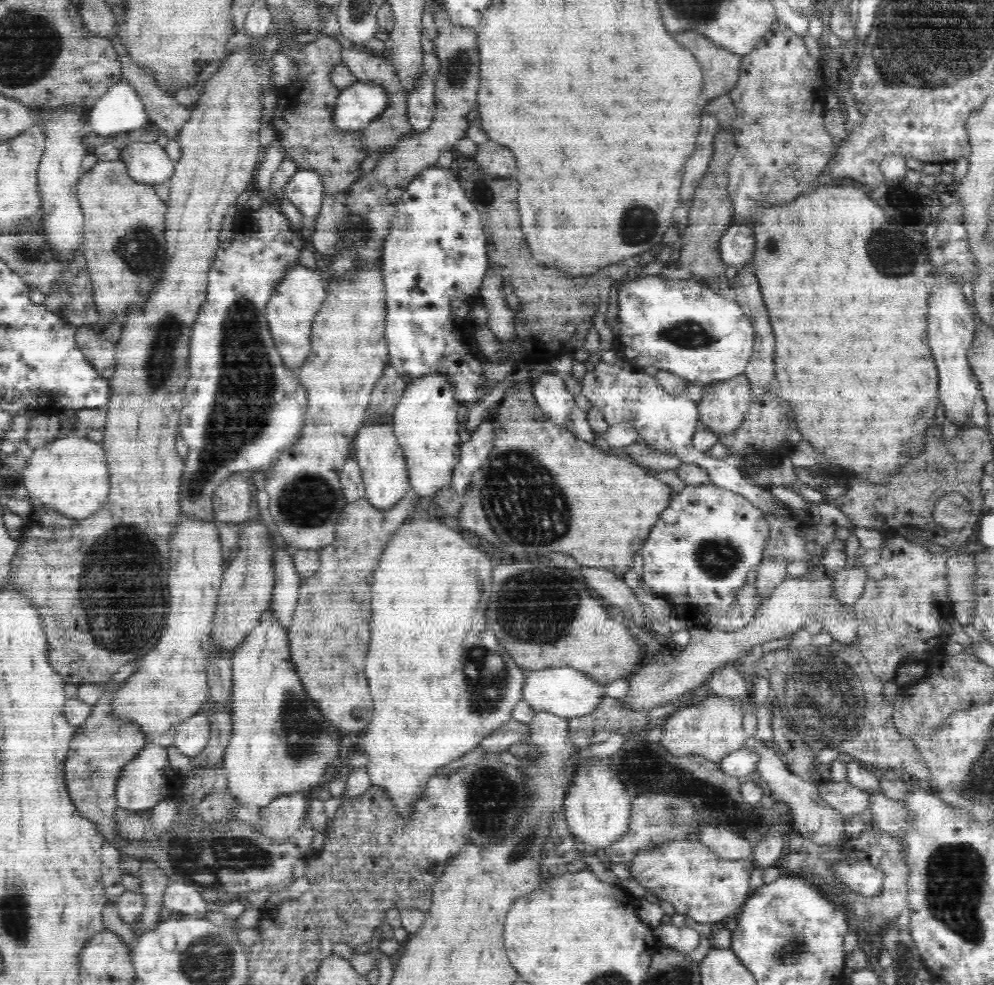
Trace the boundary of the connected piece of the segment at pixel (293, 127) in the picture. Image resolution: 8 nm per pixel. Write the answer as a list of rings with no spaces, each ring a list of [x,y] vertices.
[[[339,37],[337,38],[320,38],[312,43],[304,44],[302,50],[298,48],[284,49],[284,53],[291,57],[293,62],[299,67],[299,76],[296,80],[286,88],[279,91],[279,100],[281,103],[275,106],[274,112],[271,114],[271,126],[277,134],[277,140],[286,152],[286,158],[290,158],[299,170],[310,169],[316,171],[320,179],[325,193],[337,196],[346,188],[350,187],[354,180],[361,175],[361,164],[364,158],[369,153],[369,148],[365,146],[362,138],[364,133],[362,129],[355,129],[354,132],[349,132],[348,129],[337,128],[334,121],[334,107],[337,103],[337,98],[341,93],[341,89],[332,85],[330,74],[333,68],[340,62],[340,52],[345,44]]]

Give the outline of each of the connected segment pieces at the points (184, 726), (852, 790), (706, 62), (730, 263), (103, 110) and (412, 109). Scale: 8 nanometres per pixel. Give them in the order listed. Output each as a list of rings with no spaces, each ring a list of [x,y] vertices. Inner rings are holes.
[[[205,712],[197,713],[184,719],[177,726],[177,734],[173,745],[186,756],[196,756],[208,744],[210,723]]]
[[[825,780],[825,783],[818,782],[817,787],[820,798],[830,808],[835,808],[840,812],[845,822],[859,814],[864,814],[864,818],[868,822],[868,805],[872,792],[860,790],[857,786],[846,781],[832,782]]]
[[[694,31],[674,34],[674,40],[688,48],[704,73],[704,99],[710,100],[728,94],[741,75],[741,55],[717,47],[706,36]]]
[[[730,225],[721,240],[721,259],[727,268],[734,268],[737,271],[746,261],[752,261],[754,235],[748,225]]]
[[[126,82],[110,87],[89,110],[91,130],[102,136],[116,136],[146,127],[146,109],[135,88]]]
[[[426,73],[420,76],[416,86],[407,94],[407,109],[411,130],[415,134],[424,132],[435,115],[434,80]]]

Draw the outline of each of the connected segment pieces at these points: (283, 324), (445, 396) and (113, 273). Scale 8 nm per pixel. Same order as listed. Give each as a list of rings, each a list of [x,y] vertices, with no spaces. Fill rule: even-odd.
[[[296,264],[286,272],[277,293],[266,303],[267,323],[271,338],[274,340],[279,358],[282,359],[283,366],[286,366],[287,370],[298,372],[306,362],[306,358],[310,356],[311,328],[316,313],[326,298],[326,285],[319,268],[310,269]]]
[[[430,374],[408,383],[392,416],[393,431],[403,450],[407,478],[412,492],[420,496],[438,496],[449,488],[453,468],[461,454],[461,438],[457,433],[463,422],[460,404],[451,394],[451,384],[441,374]]]
[[[121,159],[111,160],[111,161],[96,161],[95,165],[87,172],[81,175],[77,184],[77,197],[83,212],[84,217],[84,232],[82,239],[82,255],[86,261],[86,273],[90,277],[90,286],[93,288],[93,295],[95,300],[95,307],[98,309],[100,315],[102,315],[102,319],[114,320],[114,318],[118,318],[119,320],[123,320],[126,318],[126,310],[130,312],[132,310],[132,306],[128,308],[128,304],[142,304],[142,300],[146,298],[146,296],[150,296],[148,292],[153,292],[155,287],[158,287],[162,276],[160,274],[164,274],[164,270],[166,268],[166,260],[167,257],[167,248],[165,246],[165,232],[164,232],[164,220],[167,208],[166,204],[162,202],[162,199],[158,196],[158,193],[154,189],[154,186],[144,183],[139,183],[138,181],[130,178],[129,172],[127,171],[127,166],[121,161]]]

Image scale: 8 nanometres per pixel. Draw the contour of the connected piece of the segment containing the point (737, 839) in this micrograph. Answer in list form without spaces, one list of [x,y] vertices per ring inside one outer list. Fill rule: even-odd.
[[[704,826],[695,840],[708,845],[724,860],[750,858],[754,844],[743,836],[714,826]]]

